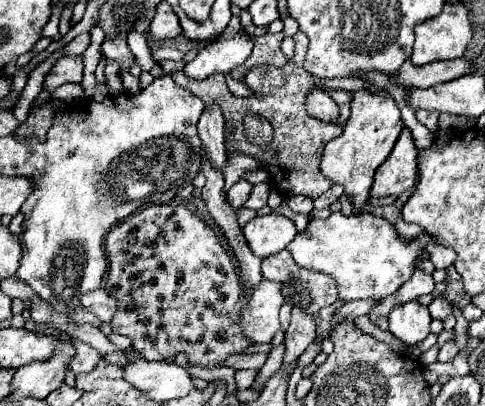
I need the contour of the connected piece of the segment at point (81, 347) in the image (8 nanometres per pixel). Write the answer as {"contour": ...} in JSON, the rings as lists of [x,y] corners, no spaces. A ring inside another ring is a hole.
{"contour":[[[72,339],[72,345],[76,349],[76,355],[70,359],[70,369],[80,375],[80,373],[88,373],[94,369],[94,365],[98,363],[98,359],[102,357],[94,347],[90,347],[88,343],[80,341],[80,339]]]}

